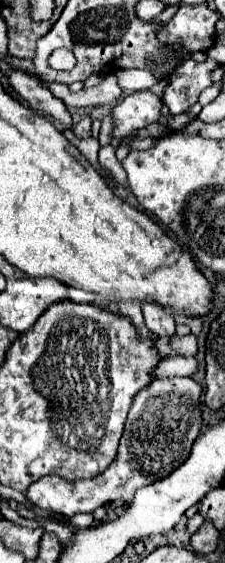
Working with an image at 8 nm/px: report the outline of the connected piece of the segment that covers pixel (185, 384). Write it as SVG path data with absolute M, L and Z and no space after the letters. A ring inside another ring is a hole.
M161 377L137 393L125 421L119 453L109 471L83 481L67 481L55 475L39 479L25 493L29 507L37 517L61 515L65 521L75 513L93 513L115 499L133 499L139 487L155 483L175 471L189 455L193 441L203 427L201 419L201 385L191 377Z

